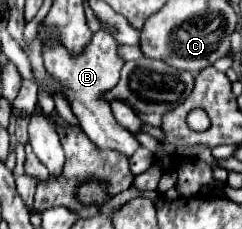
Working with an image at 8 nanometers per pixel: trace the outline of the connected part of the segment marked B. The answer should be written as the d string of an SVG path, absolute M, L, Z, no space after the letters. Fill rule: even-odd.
M100 29L94 33L92 43L86 47L84 55L80 55L80 57L68 55L68 51L58 45L42 49L42 57L44 57L44 67L48 69L48 73L54 79L58 79L60 83L64 83L64 93L68 95L72 113L78 117L82 131L92 139L92 143L96 147L100 147L102 151L112 149L112 151L120 151L122 155L132 157L134 151L140 147L138 139L128 129L124 129L122 125L116 123L116 119L110 111L110 105L100 99L100 95L104 91L112 89L120 79L124 59L118 55L118 47L120 47L120 43L116 43L116 37L110 31Z

